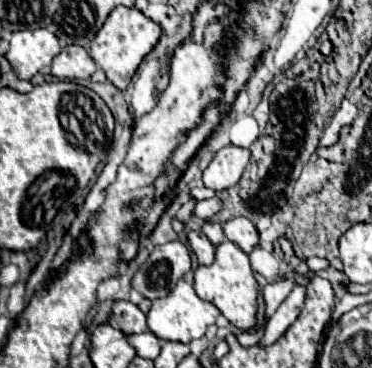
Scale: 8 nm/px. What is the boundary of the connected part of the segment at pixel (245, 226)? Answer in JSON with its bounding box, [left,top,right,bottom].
[222,217,258,253]

